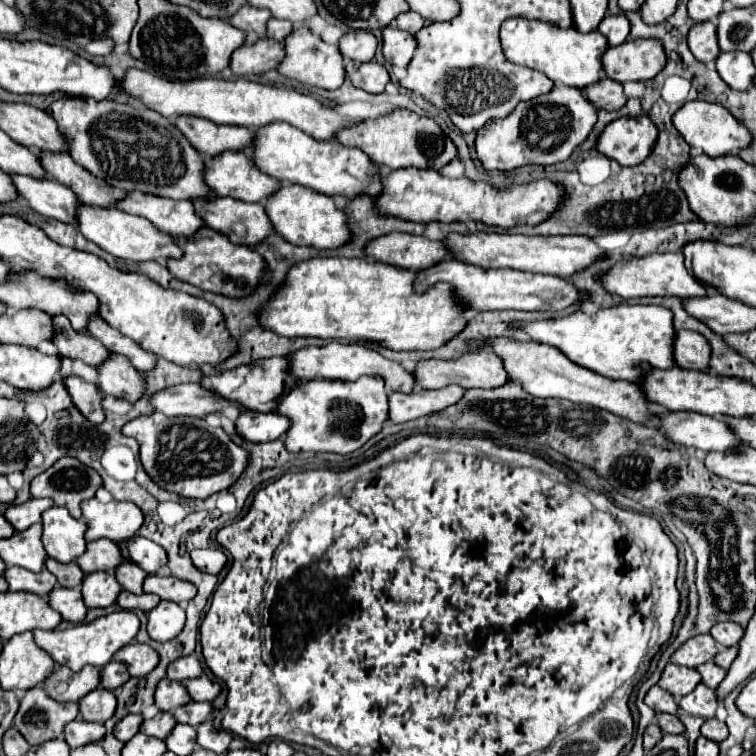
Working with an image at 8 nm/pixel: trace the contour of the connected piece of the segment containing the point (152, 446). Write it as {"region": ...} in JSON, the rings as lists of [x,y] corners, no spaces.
{"region":[[[138,416],[124,424],[124,436],[132,436],[140,446],[140,462],[148,476],[164,490],[184,498],[208,498],[230,488],[248,462],[248,452],[236,446],[222,428],[208,426],[202,418]]]}

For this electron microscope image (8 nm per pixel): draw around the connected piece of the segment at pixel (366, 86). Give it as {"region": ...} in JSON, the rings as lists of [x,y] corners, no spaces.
{"region":[[[374,60],[372,62],[364,62],[364,64],[352,64],[352,62],[348,62],[346,64],[346,78],[354,86],[358,86],[358,88],[362,88],[366,92],[372,92],[372,94],[382,92],[384,86],[390,80],[388,70],[382,64],[374,62]]]}

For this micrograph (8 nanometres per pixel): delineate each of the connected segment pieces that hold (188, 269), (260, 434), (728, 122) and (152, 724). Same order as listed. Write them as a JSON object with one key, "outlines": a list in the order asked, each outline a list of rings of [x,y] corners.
{"outlines":[[[[204,228],[196,238],[174,238],[174,242],[184,250],[184,258],[172,258],[172,262],[166,262],[170,274],[174,278],[180,278],[182,282],[188,282],[200,290],[216,292],[232,298],[248,296],[260,282],[264,262],[258,252],[254,252],[250,246],[244,244],[232,244],[224,234]]],[[[242,410],[236,420],[238,434],[248,442],[270,442],[280,438],[288,430],[288,418],[276,412],[256,412],[256,410]]],[[[692,100],[686,102],[674,116],[672,122],[676,124],[676,130],[680,136],[688,142],[692,148],[692,154],[708,154],[708,156],[722,156],[722,154],[736,154],[740,148],[750,144],[750,132],[732,118],[732,114],[714,102],[704,100]]],[[[158,712],[154,718],[144,720],[144,726],[140,726],[140,732],[164,740],[164,738],[172,732],[174,726],[176,726],[176,720],[174,720],[174,716],[172,716],[170,712],[168,712],[168,714]]]]}

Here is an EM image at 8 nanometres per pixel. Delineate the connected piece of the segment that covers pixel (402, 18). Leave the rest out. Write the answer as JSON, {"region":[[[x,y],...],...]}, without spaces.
{"region":[[[404,12],[404,14],[396,16],[394,24],[396,24],[396,28],[400,28],[400,30],[406,30],[406,32],[410,32],[410,34],[416,34],[416,32],[424,26],[424,20],[422,20],[422,16],[416,14],[416,12]]]}

